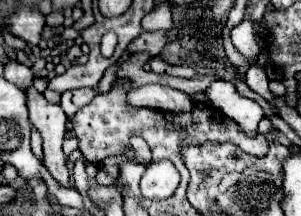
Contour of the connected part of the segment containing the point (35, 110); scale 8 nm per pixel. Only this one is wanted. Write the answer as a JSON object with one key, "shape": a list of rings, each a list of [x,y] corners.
{"shape":[[[32,85],[26,89],[30,123],[42,133],[44,139],[44,165],[50,175],[62,187],[70,187],[70,171],[66,167],[66,157],[62,153],[62,141],[66,137],[66,113],[60,105],[48,103],[42,93]]]}

